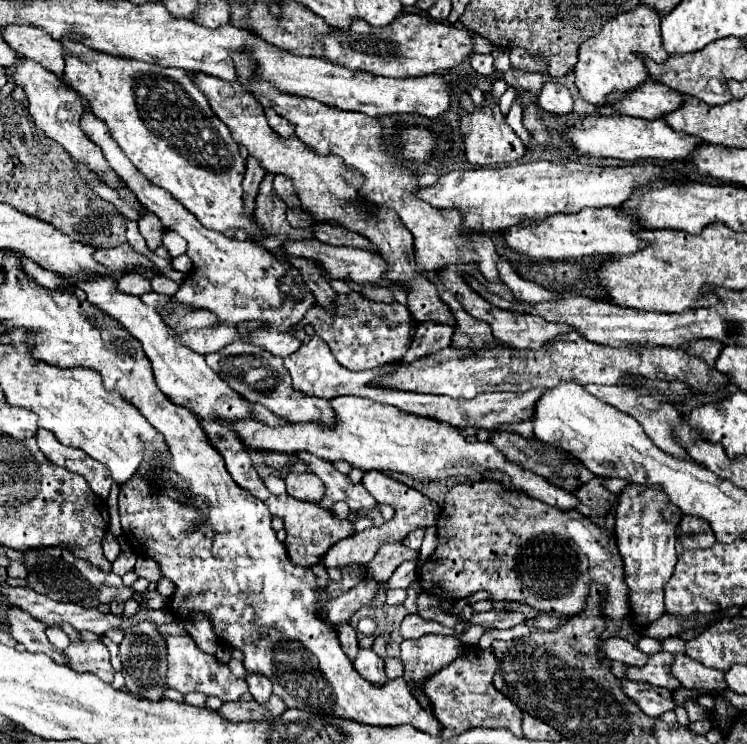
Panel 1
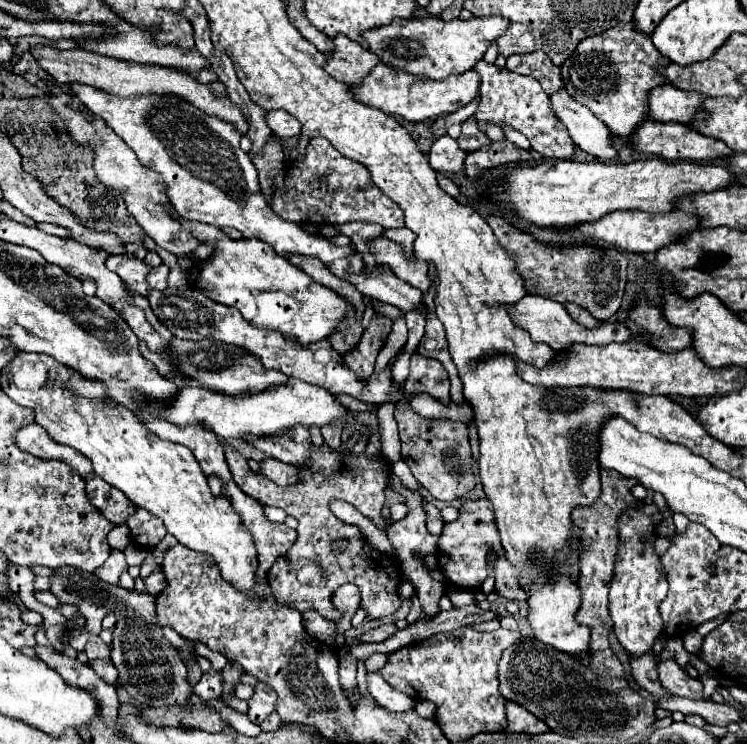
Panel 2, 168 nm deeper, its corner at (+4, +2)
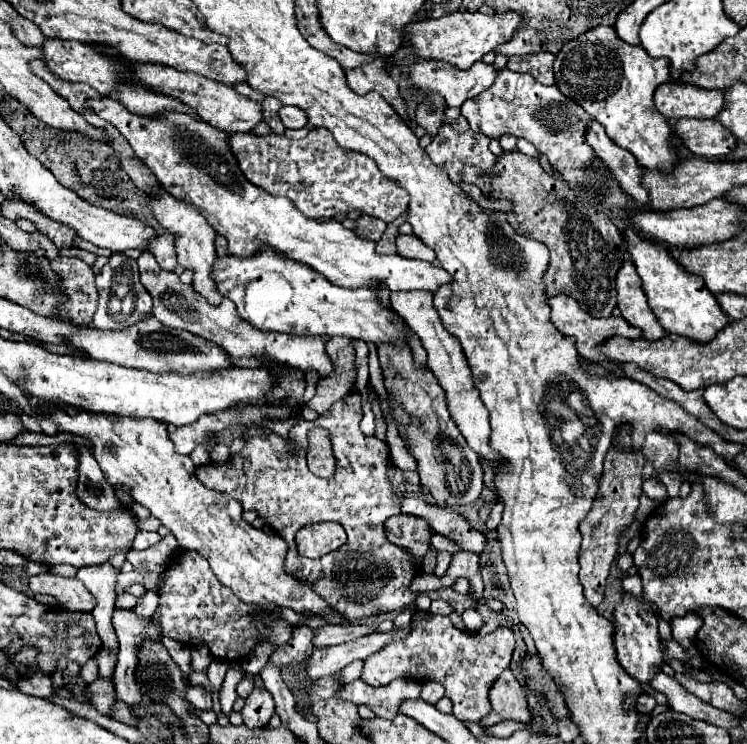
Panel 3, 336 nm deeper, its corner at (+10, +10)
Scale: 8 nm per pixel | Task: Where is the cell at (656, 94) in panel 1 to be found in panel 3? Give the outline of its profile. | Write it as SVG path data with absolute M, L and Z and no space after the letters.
M666 82L658 86L654 102L666 118L716 118L724 106L724 90L704 90L694 84Z

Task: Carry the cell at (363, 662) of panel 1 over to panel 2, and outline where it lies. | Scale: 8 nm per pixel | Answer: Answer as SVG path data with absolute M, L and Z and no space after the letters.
M368 672L366 674L366 684L368 684L368 692L372 694L372 698L392 710L392 712L402 712L402 710L410 710L414 708L414 700L406 694L400 694L398 690L394 690L392 686L388 686L388 682L384 682L384 678L380 678L378 672Z

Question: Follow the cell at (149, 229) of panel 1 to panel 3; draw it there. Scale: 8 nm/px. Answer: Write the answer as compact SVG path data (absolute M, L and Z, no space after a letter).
M142 252L136 262L138 262L138 270L140 270L140 282L154 300L154 316L164 326L180 328L180 330L188 330L192 334L198 334L198 336L206 338L208 342L214 342L216 346L222 346L234 358L270 354L278 362L282 362L286 366L294 366L294 368L304 370L304 372L308 372L312 368L318 370L320 376L328 376L332 372L334 366L326 356L326 344L320 336L294 338L290 334L262 332L262 330L250 326L246 320L238 318L236 306L228 298L224 298L220 306L212 306L198 292L194 292L192 286L182 286L178 274L162 270L150 252Z

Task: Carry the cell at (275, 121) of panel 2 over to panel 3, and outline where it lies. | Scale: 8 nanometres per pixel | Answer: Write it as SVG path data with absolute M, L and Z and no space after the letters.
M284 106L280 110L280 118L286 128L304 128L308 124L306 112L296 106Z

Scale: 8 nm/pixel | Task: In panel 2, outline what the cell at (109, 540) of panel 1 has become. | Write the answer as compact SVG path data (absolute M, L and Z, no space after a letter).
M112 550L112 554L108 556L108 560L104 562L104 566L100 566L94 574L100 578L100 580L106 580L106 582L118 582L120 574L128 570L128 564L124 560L124 554L120 550Z

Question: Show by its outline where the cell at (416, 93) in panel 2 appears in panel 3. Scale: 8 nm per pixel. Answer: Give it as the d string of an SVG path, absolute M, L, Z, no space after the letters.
M436 60L416 62L414 66L410 66L410 82L424 92L438 92L448 102L448 106L462 106L468 98L482 94L482 90L488 90L494 84L496 74L498 74L496 66L484 62L474 62L468 70L458 70L446 62L436 62Z

